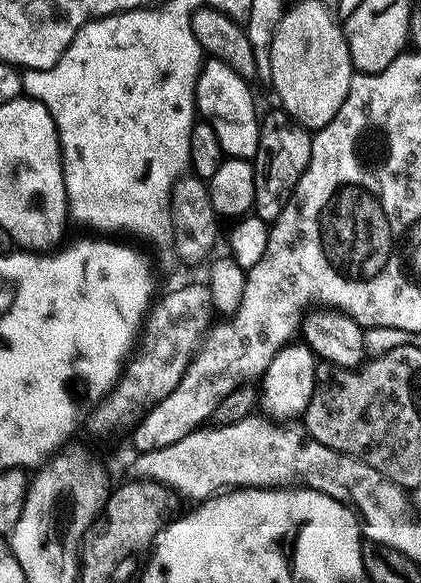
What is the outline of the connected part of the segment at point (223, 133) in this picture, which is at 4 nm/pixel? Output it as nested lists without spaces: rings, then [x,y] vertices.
[[[210,57],[203,62],[194,91],[195,110],[216,132],[223,154],[246,160],[252,159],[255,155],[259,141],[258,127],[260,124],[248,85],[249,82],[232,71],[227,64],[220,63],[219,60]]]

